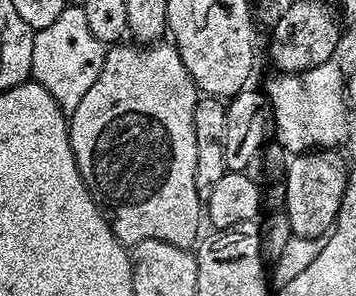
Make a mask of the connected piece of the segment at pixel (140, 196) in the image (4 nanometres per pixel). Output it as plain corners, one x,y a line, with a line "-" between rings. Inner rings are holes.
120,42
109,47
98,82
94,82
82,102
78,102
78,110
70,113
68,137
84,184
92,192
113,234
125,246
143,240
161,240
191,249
201,235
200,220
202,224
202,201
194,186
194,166
198,166
194,106
198,89
186,66
182,66
175,43
164,43
137,46
132,42

